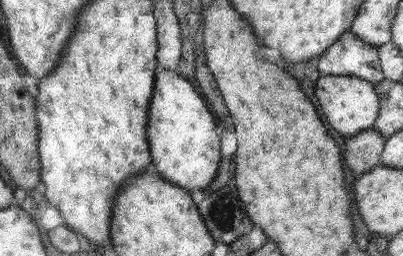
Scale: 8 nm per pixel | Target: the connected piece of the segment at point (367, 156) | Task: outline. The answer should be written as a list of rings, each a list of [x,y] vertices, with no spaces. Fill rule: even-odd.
[[[373,127],[350,136],[344,144],[346,166],[358,174],[368,172],[378,164],[378,156],[381,156],[384,146],[384,138]]]

